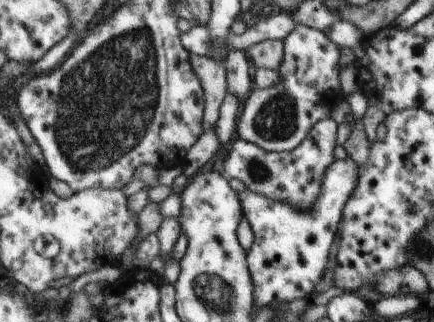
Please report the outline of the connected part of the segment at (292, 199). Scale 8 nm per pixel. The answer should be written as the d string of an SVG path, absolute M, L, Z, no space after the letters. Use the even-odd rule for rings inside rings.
M330 117L318 121L308 136L296 148L289 151L265 151L254 143L242 139L232 142L228 155L222 164L226 179L233 178L243 182L250 192L265 196L273 201L289 203L298 211L308 211L321 193L321 180L325 170L334 160L337 124Z

